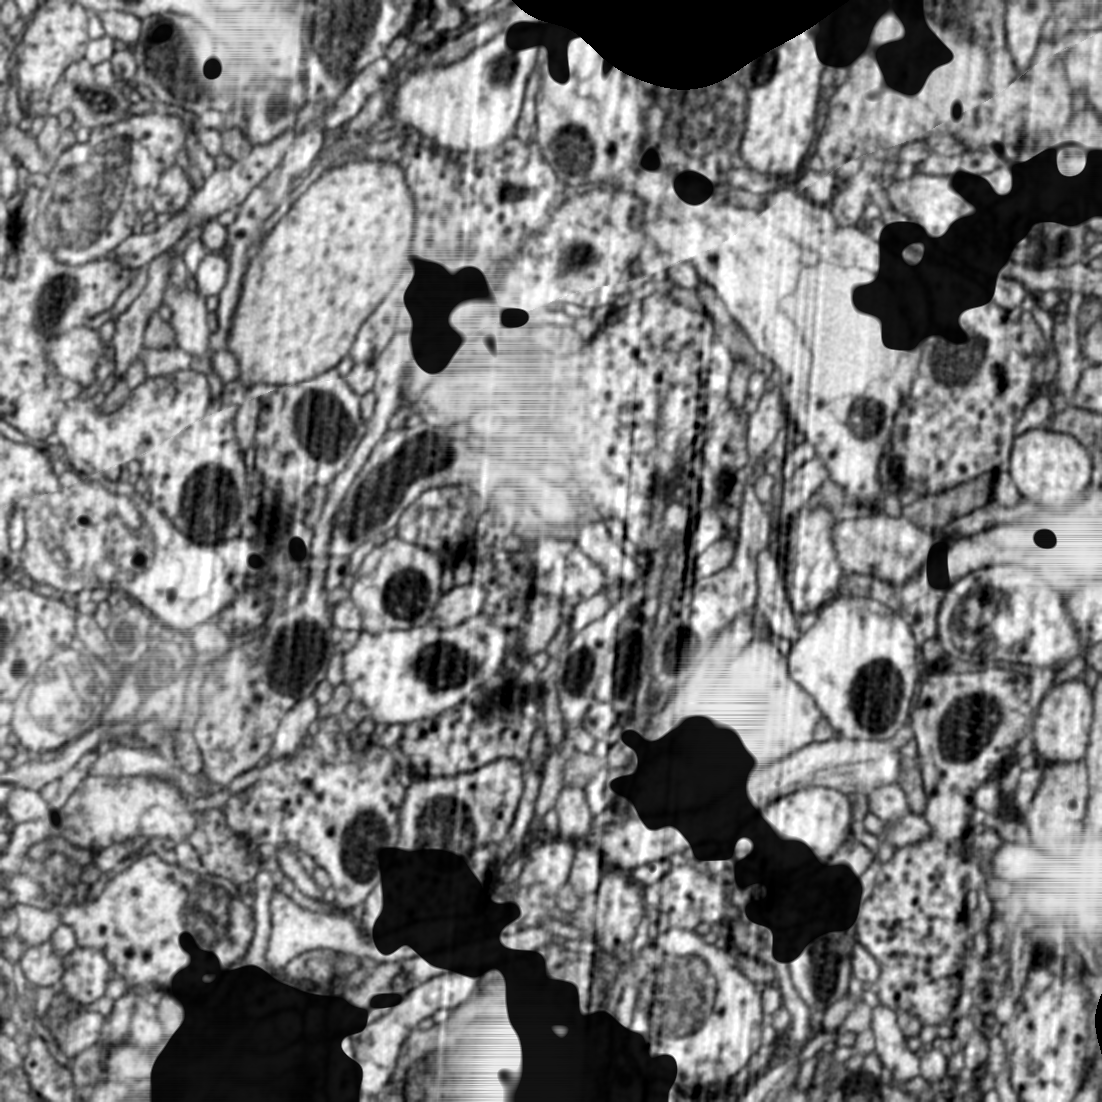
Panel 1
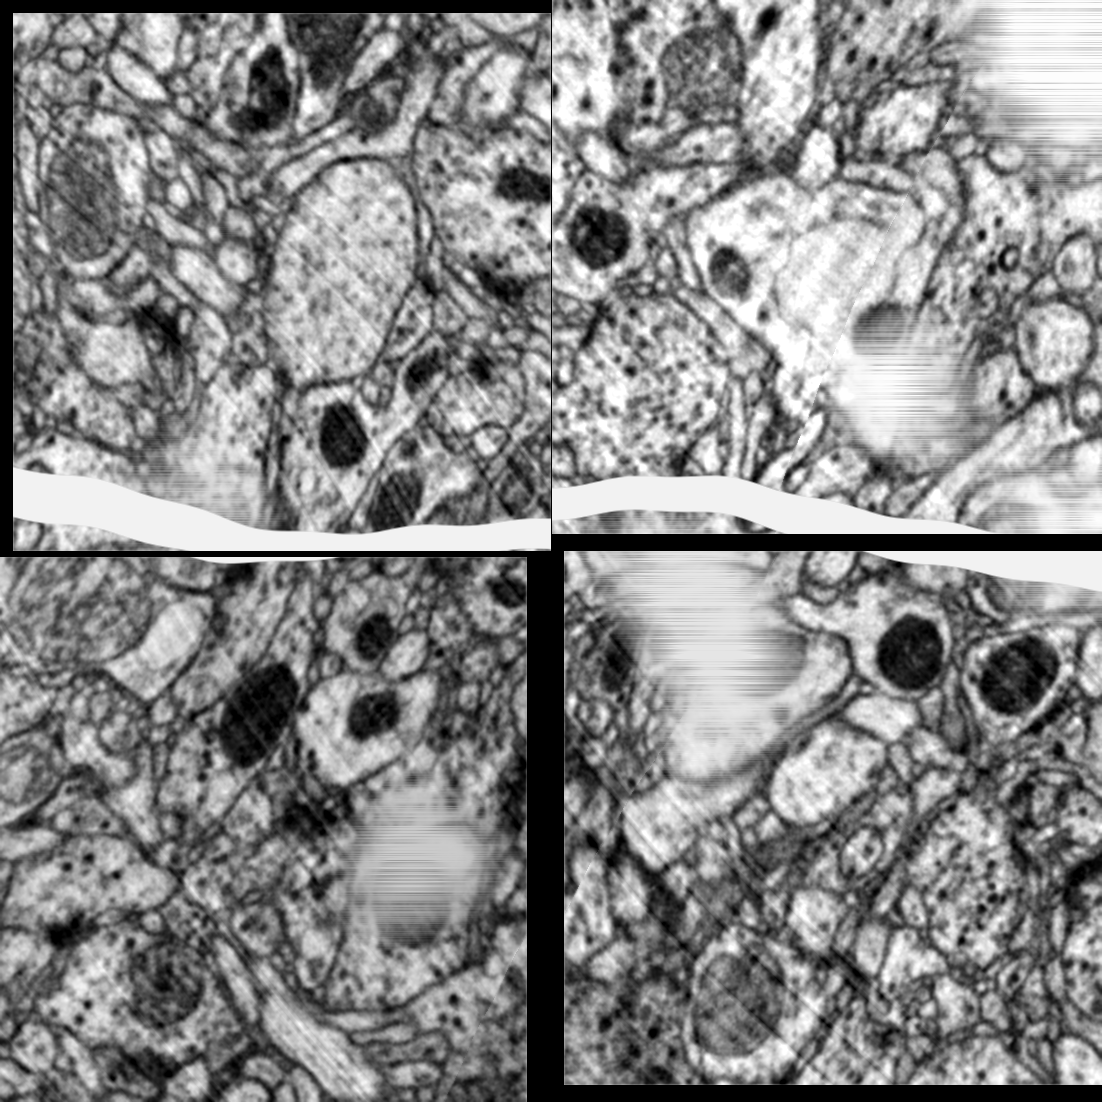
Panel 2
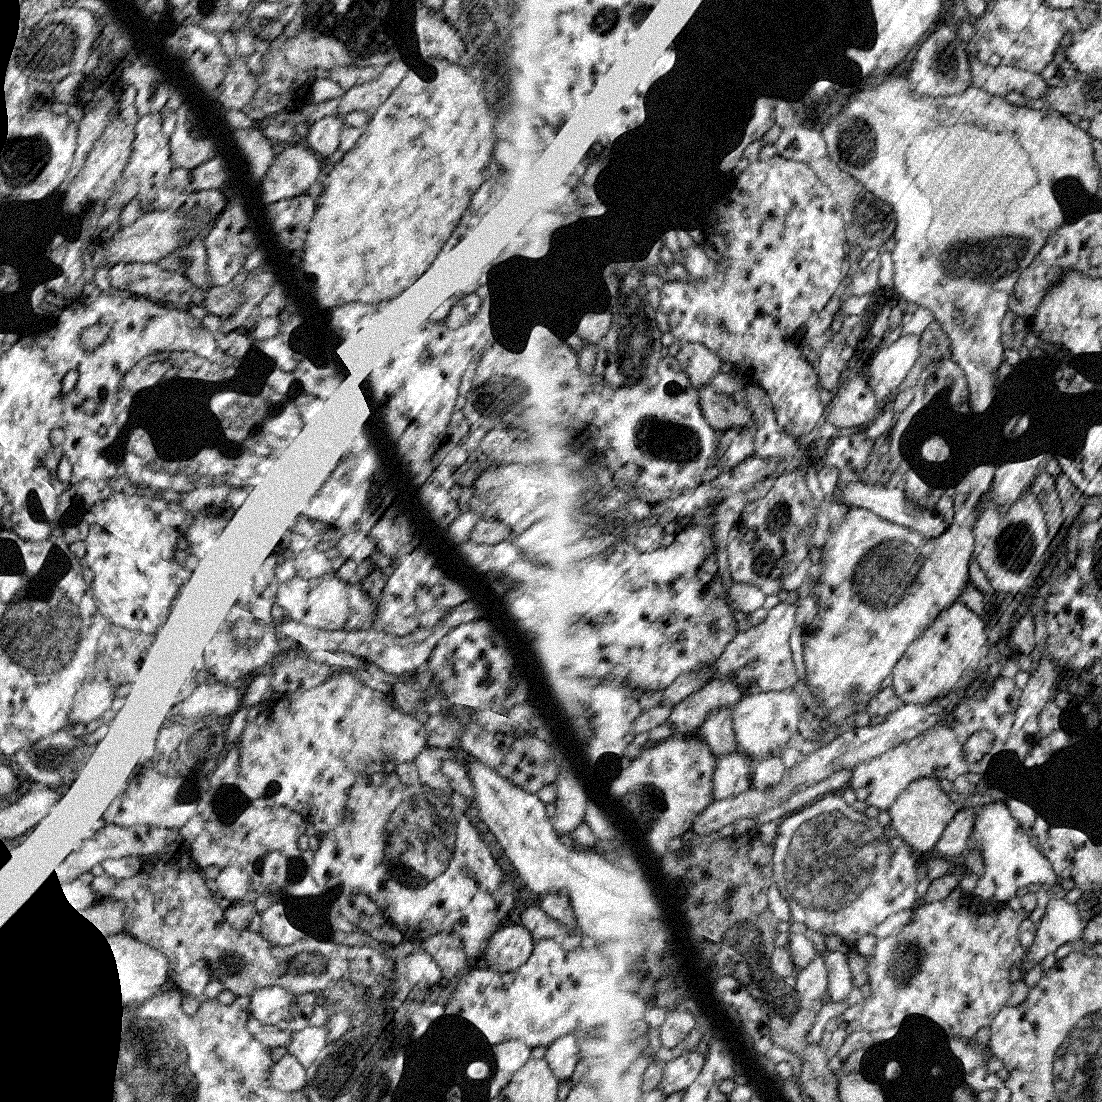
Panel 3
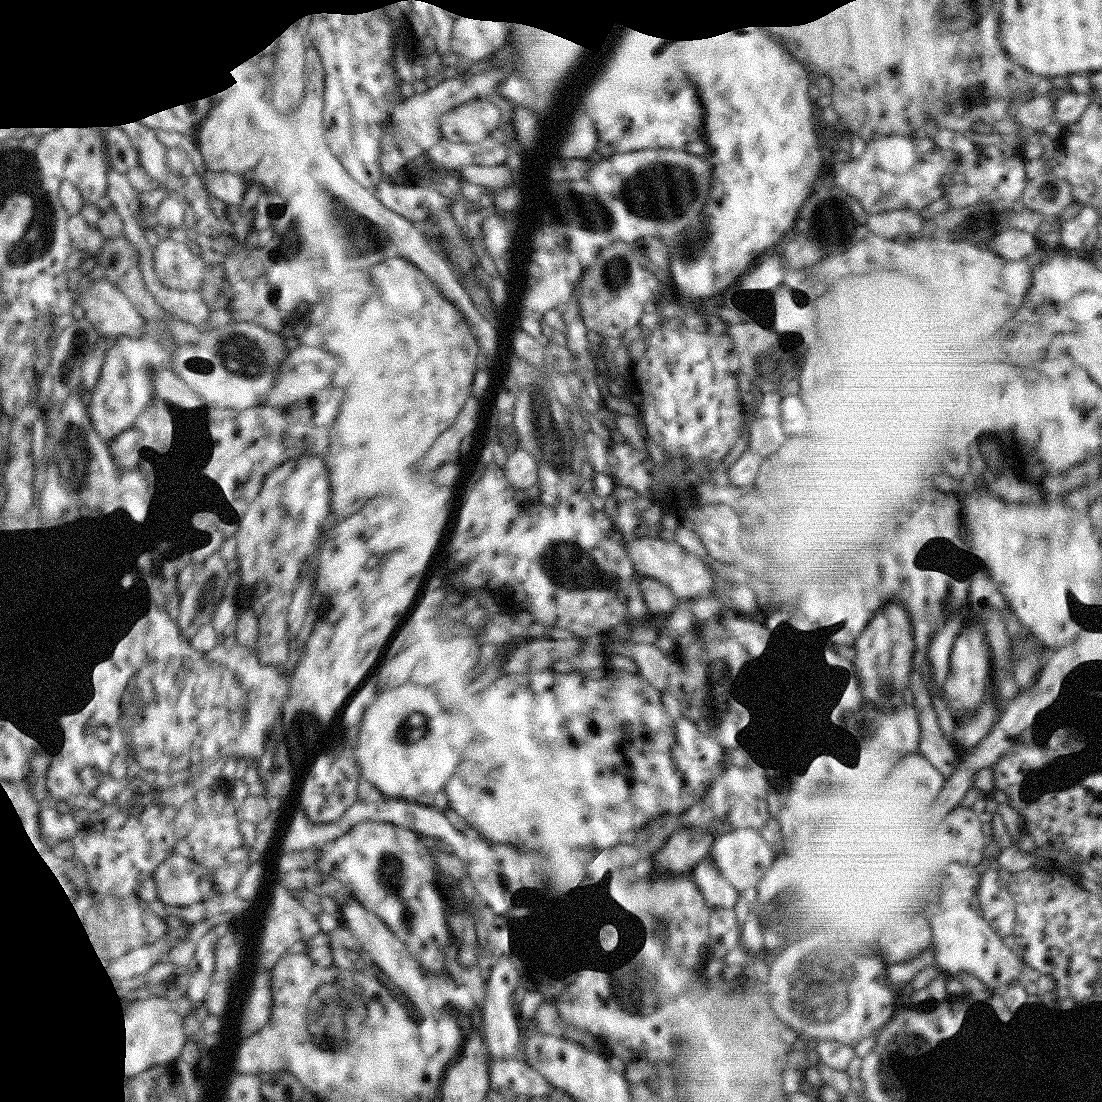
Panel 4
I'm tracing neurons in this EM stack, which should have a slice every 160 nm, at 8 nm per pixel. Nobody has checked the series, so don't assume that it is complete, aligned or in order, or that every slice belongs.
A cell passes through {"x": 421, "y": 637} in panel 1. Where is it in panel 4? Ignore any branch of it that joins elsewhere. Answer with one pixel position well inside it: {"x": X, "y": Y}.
{"x": 405, "y": 746}

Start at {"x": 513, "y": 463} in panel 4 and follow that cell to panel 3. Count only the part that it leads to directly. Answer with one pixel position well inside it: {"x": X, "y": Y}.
{"x": 592, "y": 321}

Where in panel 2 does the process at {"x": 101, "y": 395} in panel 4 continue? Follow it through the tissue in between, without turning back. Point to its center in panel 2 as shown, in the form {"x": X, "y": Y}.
{"x": 93, "y": 177}

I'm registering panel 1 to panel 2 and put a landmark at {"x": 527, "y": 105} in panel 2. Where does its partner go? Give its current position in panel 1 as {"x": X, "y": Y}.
{"x": 512, "y": 102}

